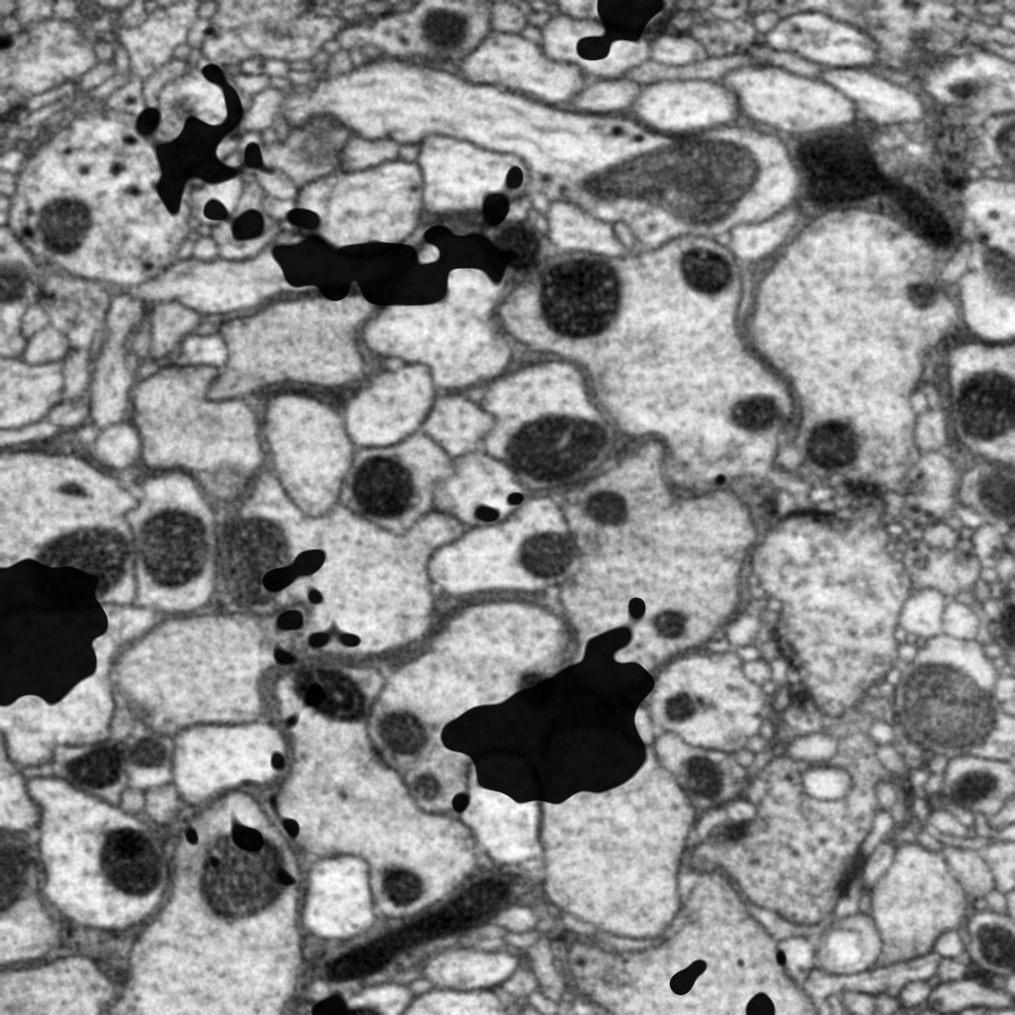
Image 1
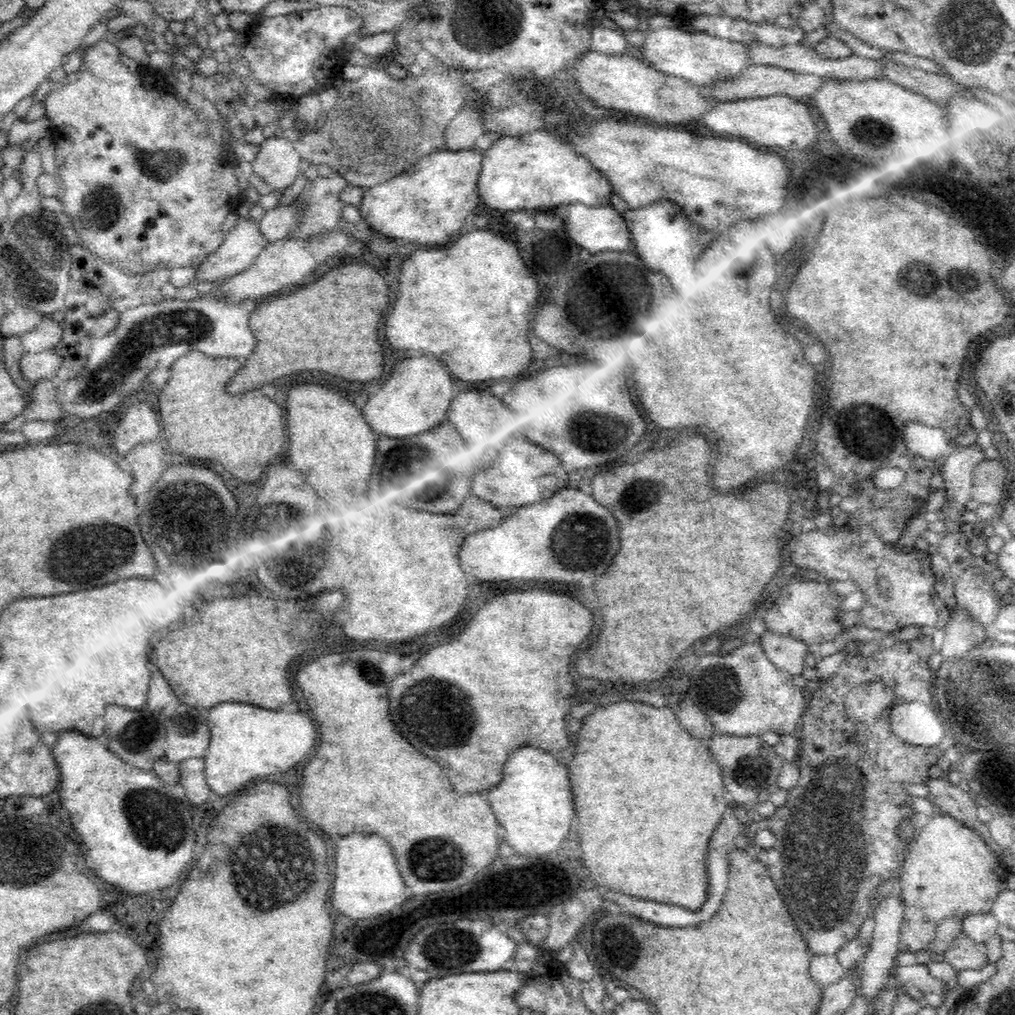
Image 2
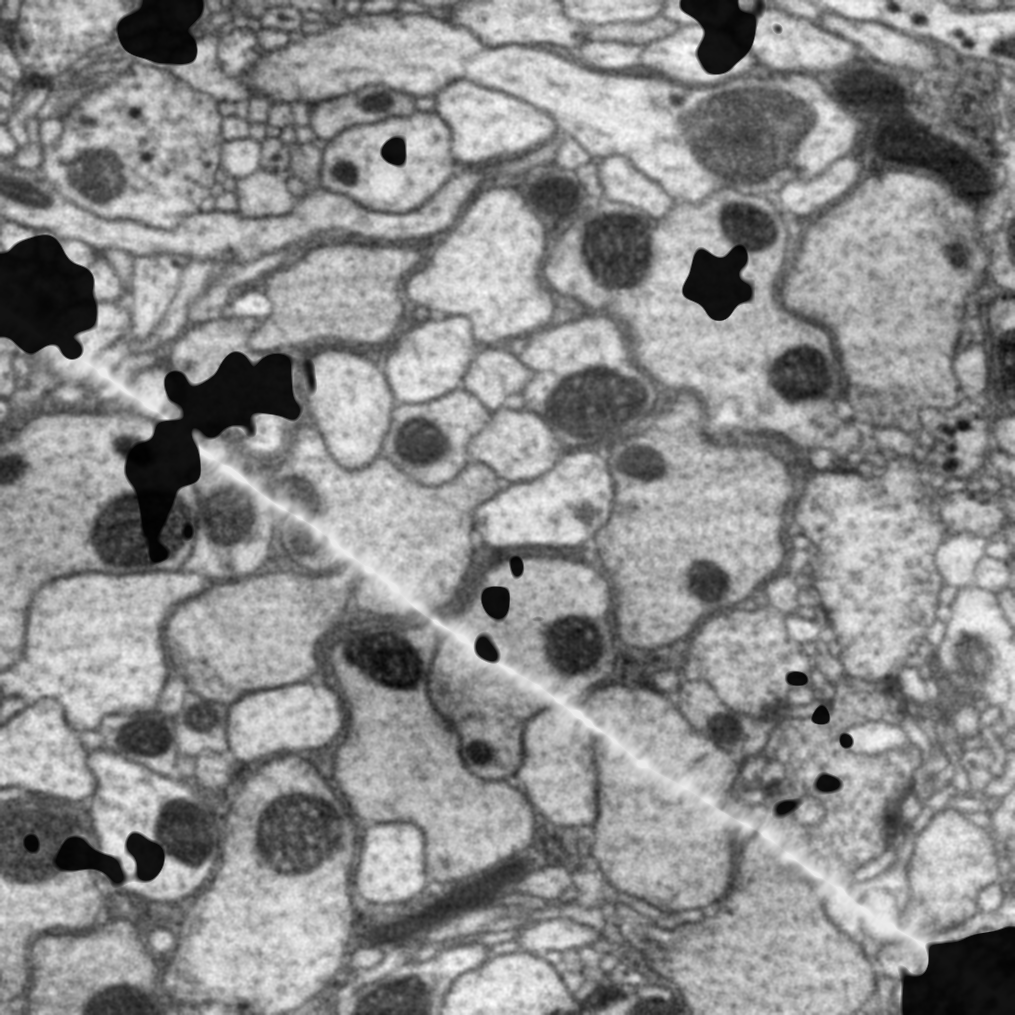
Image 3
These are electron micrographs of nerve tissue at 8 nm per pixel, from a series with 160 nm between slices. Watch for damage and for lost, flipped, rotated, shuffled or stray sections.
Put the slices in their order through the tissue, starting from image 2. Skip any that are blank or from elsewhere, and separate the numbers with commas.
2, 1, 3

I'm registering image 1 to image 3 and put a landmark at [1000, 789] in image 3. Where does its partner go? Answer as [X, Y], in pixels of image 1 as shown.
[968, 830]

